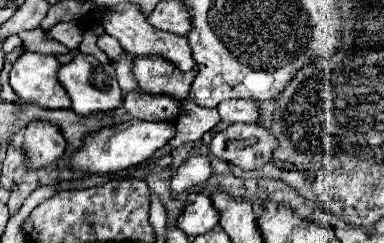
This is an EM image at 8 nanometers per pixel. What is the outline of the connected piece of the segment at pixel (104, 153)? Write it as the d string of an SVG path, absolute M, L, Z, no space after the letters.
M129 120L119 126L103 128L101 132L87 136L83 148L71 158L69 166L73 170L83 172L119 172L129 166L137 166L149 160L157 150L161 150L171 138L175 138L175 122L145 122L145 120Z

